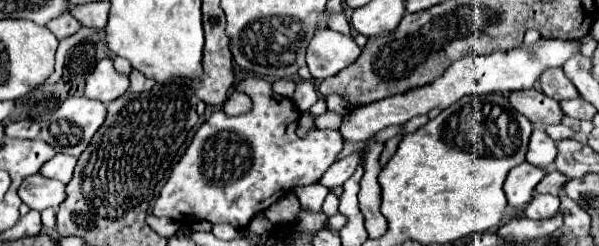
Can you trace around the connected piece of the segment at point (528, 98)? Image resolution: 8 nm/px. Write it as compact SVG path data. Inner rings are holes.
M536 89L510 93L510 105L518 113L526 115L526 119L530 119L534 125L540 125L540 127L560 123L562 115L564 115L558 101L546 97L544 93L536 91Z

